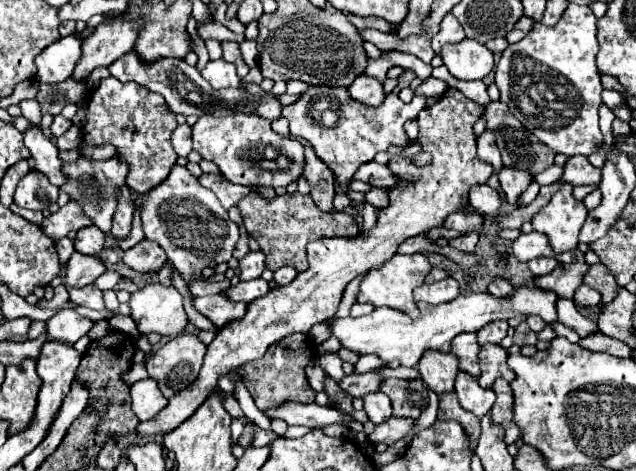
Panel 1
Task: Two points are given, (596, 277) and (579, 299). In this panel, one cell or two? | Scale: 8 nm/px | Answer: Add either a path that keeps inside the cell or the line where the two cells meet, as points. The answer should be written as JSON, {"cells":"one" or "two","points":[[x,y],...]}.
{"cells":"two","points":[[583,284],[588,285],[588,287],[592,287],[592,289],[596,289],[596,291],[599,291],[601,293],[602,304]]}

